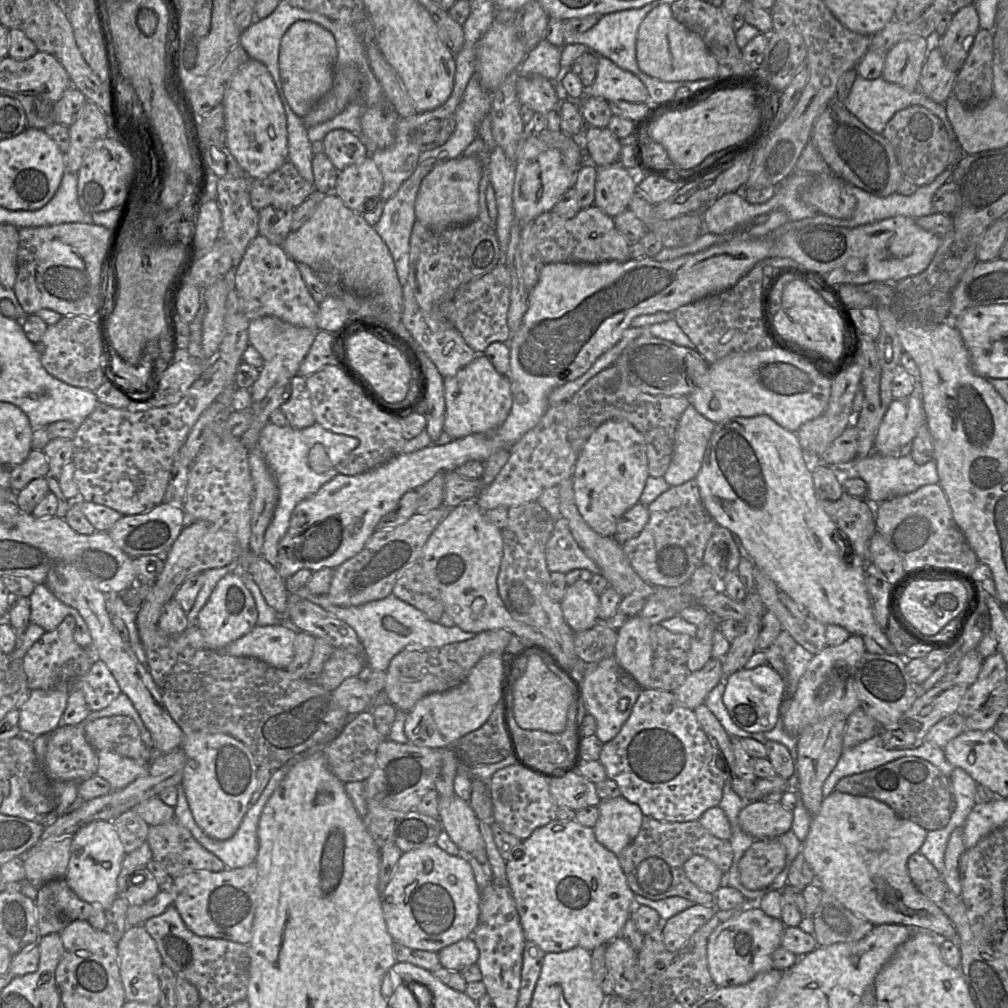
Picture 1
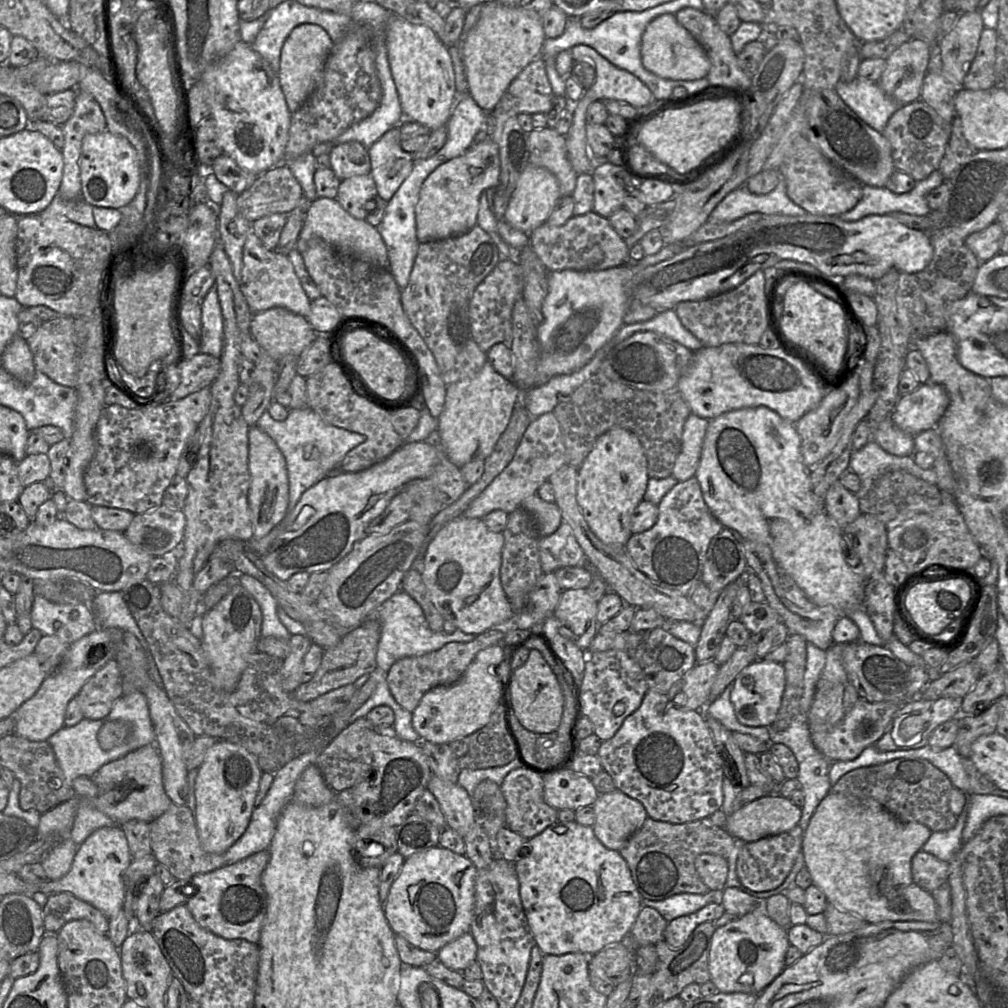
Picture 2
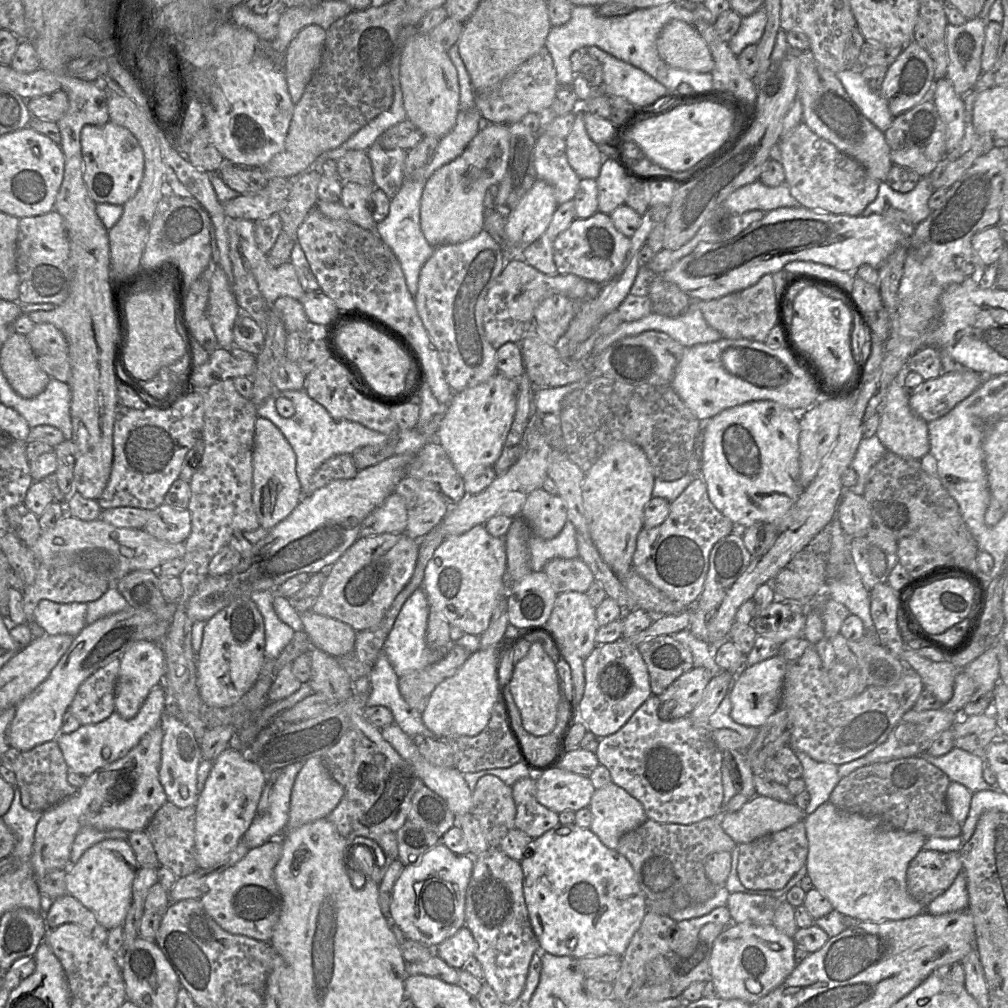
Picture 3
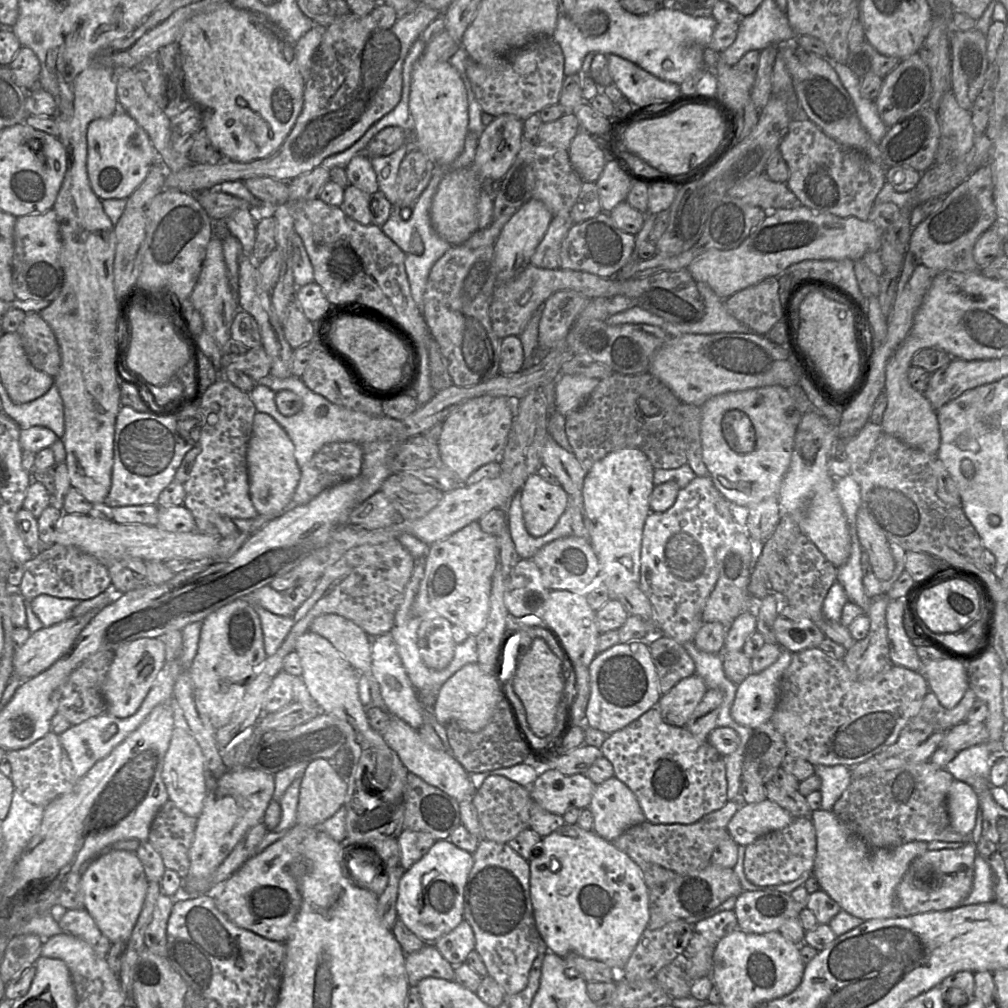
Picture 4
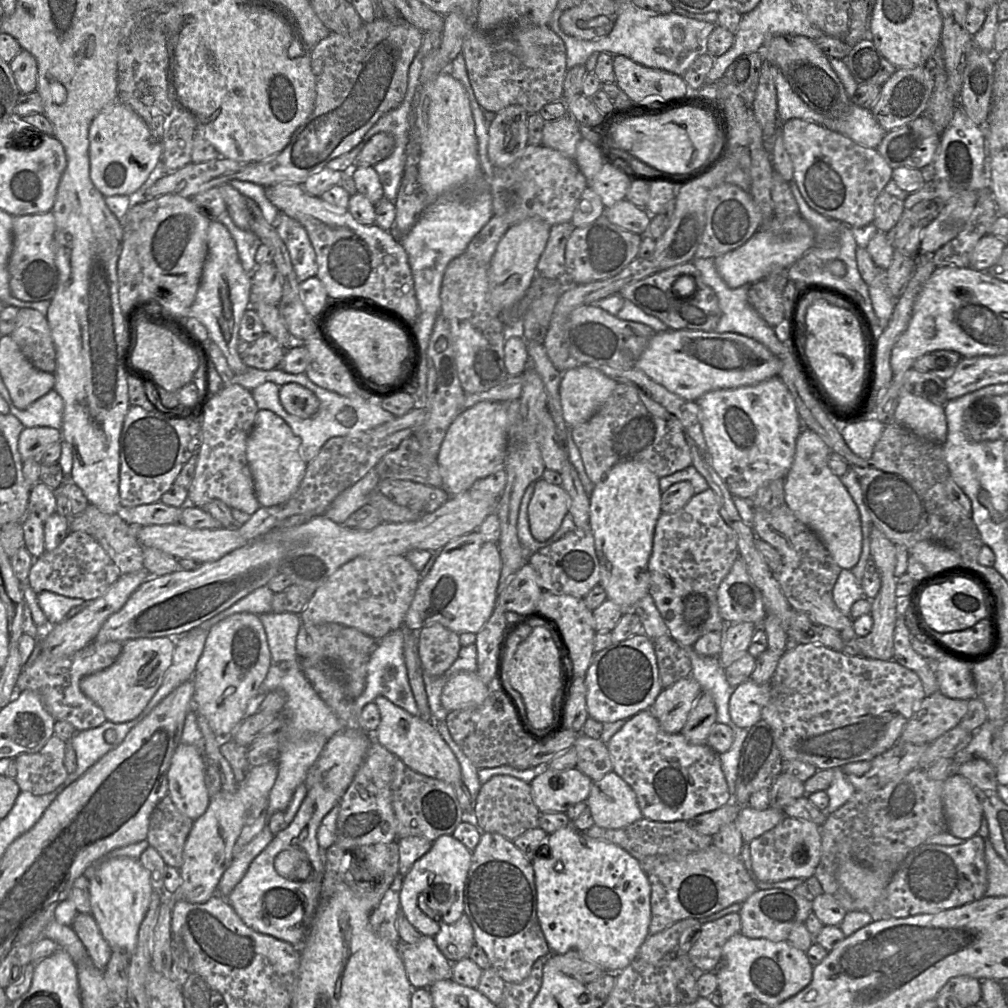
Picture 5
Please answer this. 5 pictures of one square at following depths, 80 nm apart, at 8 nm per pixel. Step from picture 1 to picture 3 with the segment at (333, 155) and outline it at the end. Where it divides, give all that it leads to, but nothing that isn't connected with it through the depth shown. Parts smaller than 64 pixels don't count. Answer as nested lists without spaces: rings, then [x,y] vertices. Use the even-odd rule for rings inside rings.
[[[349,150],[337,161],[337,173],[340,181],[373,185],[371,161],[366,151]]]

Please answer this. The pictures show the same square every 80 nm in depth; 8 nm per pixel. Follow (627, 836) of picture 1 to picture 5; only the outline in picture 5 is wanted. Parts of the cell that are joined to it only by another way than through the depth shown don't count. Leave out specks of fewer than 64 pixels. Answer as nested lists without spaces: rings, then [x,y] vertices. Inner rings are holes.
[[[613,770],[602,779],[594,781],[586,800],[594,824],[606,829],[620,829],[642,819],[637,797],[633,789]]]

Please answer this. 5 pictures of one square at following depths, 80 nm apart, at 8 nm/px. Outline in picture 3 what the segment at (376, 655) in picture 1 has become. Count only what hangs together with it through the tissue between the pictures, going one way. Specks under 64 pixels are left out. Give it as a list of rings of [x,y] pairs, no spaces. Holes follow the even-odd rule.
[[[420,587],[416,589],[403,604],[394,625],[384,642],[382,651],[386,654],[393,669],[399,677],[441,660],[447,655],[453,646],[460,645],[471,653],[474,653],[480,649],[479,636],[464,633],[464,635],[458,640],[450,640],[446,646],[438,650],[431,650],[426,643],[429,613],[430,607],[427,601],[426,593],[423,587]]]

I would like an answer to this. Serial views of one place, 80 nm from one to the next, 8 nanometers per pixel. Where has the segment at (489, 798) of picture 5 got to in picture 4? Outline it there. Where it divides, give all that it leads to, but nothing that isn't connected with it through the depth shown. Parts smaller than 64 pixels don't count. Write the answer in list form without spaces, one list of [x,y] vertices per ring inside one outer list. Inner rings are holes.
[[[489,775],[472,797],[481,826],[482,838],[497,843],[508,843],[522,830],[529,828],[532,802],[529,787],[519,785],[502,775]]]

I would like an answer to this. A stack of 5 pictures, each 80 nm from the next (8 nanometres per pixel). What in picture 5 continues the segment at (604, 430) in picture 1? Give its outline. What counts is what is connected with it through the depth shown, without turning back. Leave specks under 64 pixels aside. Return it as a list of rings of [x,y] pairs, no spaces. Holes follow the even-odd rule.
[[[632,461],[614,465],[606,477],[595,484],[589,496],[590,528],[600,564],[599,584],[604,588],[607,599],[618,604],[624,612],[632,611],[633,606],[649,593],[648,562],[653,547],[655,526],[662,514],[661,494],[659,478],[645,464]]]

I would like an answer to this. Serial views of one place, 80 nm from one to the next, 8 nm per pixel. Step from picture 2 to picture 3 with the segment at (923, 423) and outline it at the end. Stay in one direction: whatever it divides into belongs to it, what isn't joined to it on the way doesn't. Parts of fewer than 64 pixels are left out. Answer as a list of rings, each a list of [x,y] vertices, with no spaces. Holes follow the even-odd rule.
[[[968,369],[942,373],[924,381],[909,398],[913,413],[932,422],[950,412],[978,389],[987,376]]]

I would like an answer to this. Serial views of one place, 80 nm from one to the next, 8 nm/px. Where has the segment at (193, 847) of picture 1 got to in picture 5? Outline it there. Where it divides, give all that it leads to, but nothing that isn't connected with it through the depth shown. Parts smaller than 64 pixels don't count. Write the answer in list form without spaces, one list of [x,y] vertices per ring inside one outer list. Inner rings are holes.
[[[167,794],[153,810],[147,841],[158,851],[167,866],[180,869],[183,850],[194,820],[182,814]]]

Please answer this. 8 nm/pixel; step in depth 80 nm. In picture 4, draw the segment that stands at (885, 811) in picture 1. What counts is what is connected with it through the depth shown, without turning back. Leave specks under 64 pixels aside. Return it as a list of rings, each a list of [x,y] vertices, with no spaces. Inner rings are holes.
[[[814,810],[810,819],[817,841],[811,875],[816,878],[820,890],[837,902],[843,911],[864,921],[898,917],[897,886],[910,863],[928,850],[927,842],[912,841],[876,849],[853,832],[832,810]]]

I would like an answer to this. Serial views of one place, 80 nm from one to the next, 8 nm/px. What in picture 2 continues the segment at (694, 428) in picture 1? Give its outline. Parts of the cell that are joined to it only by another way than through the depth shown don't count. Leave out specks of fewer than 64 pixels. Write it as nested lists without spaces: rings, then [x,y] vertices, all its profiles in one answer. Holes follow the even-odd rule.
[[[690,414],[685,421],[679,455],[675,461],[672,477],[683,482],[695,476],[698,469],[702,445],[710,420]]]

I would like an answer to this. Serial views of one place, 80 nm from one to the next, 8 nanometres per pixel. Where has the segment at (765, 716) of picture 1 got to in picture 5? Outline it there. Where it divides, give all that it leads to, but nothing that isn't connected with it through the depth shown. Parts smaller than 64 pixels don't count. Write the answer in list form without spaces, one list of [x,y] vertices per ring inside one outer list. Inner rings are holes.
[[[751,678],[738,685],[729,702],[729,714],[740,728],[750,729],[762,719],[762,709],[771,698],[771,682],[756,684]]]

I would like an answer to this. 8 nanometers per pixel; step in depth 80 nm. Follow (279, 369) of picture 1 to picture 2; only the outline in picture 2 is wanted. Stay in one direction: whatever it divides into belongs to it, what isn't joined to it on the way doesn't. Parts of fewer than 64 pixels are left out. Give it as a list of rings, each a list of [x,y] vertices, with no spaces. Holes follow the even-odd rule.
[[[283,307],[252,315],[250,334],[277,362],[287,355],[300,356],[317,338],[308,319]]]

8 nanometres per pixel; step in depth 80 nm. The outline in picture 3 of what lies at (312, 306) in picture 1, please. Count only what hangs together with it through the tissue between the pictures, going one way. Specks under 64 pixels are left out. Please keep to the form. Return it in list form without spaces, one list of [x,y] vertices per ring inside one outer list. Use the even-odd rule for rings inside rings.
[[[236,220],[236,230],[241,254],[266,301],[273,304],[280,297],[291,297],[301,302],[306,292],[299,282],[293,264],[290,261],[279,266],[270,263],[268,255],[264,254],[256,243],[253,221]]]

